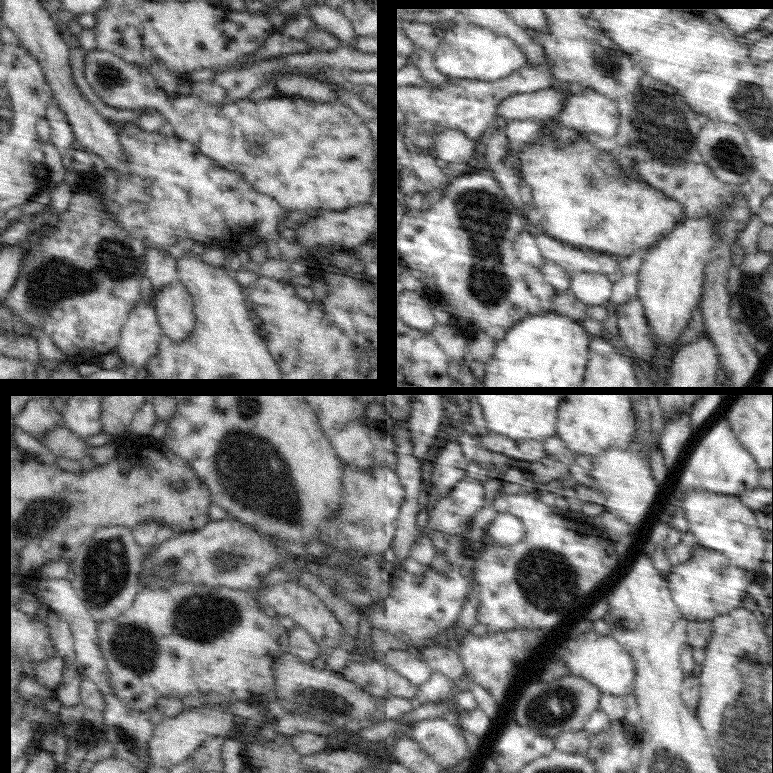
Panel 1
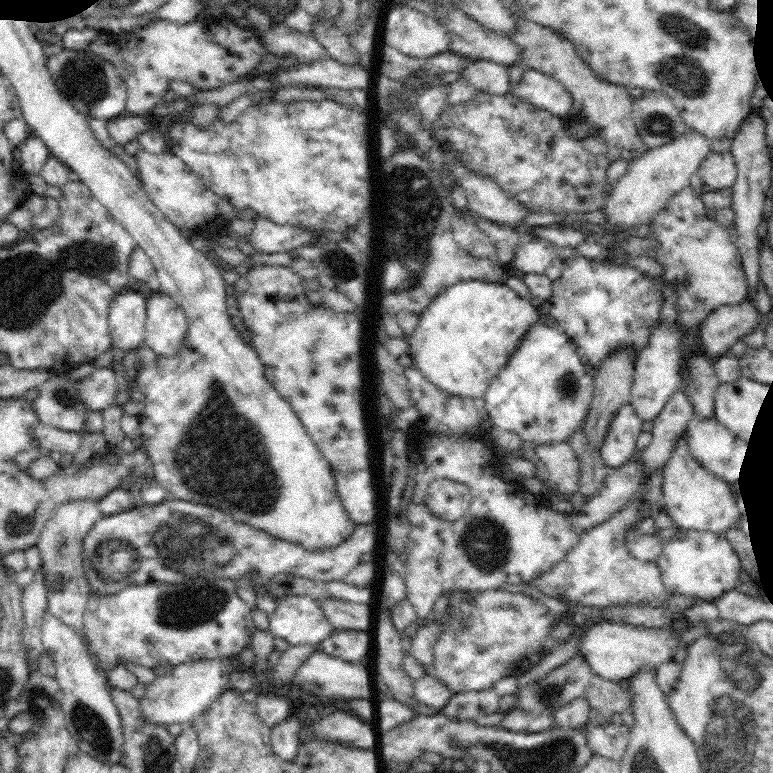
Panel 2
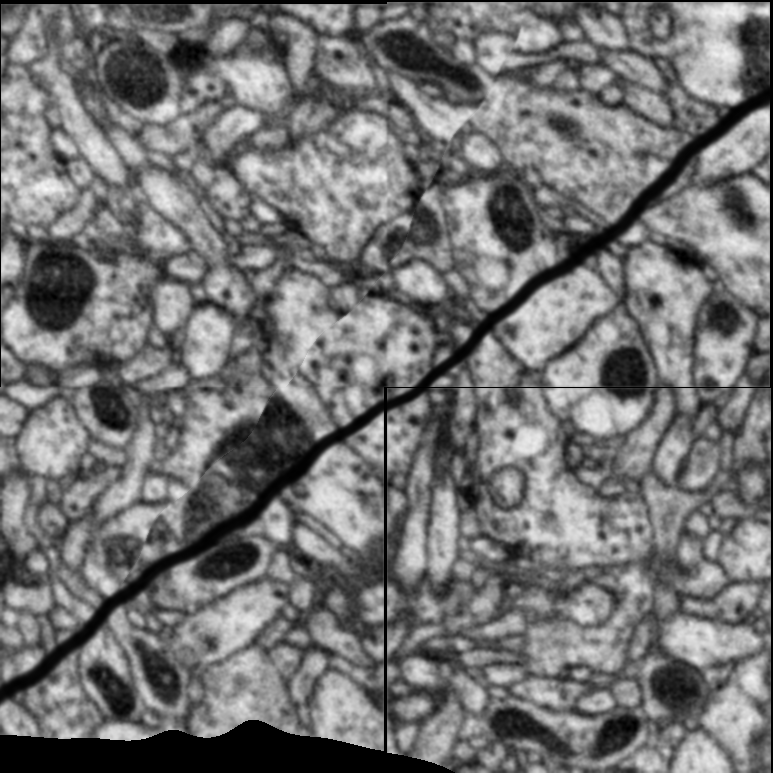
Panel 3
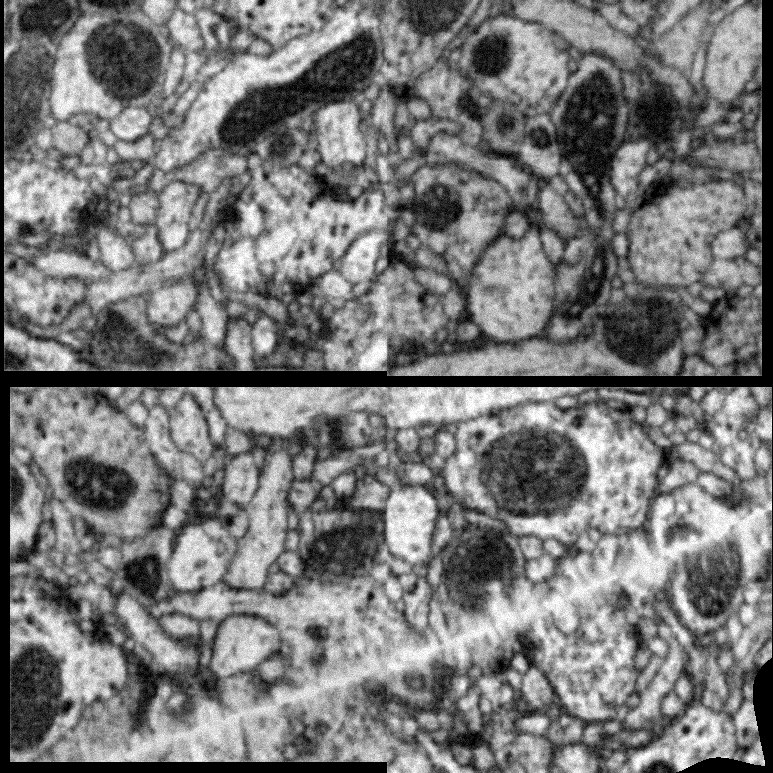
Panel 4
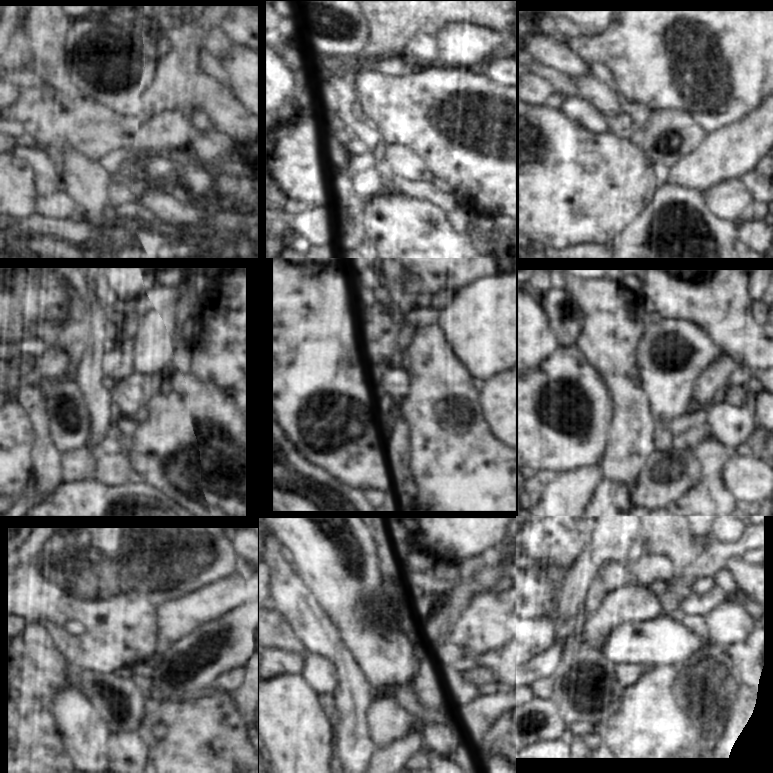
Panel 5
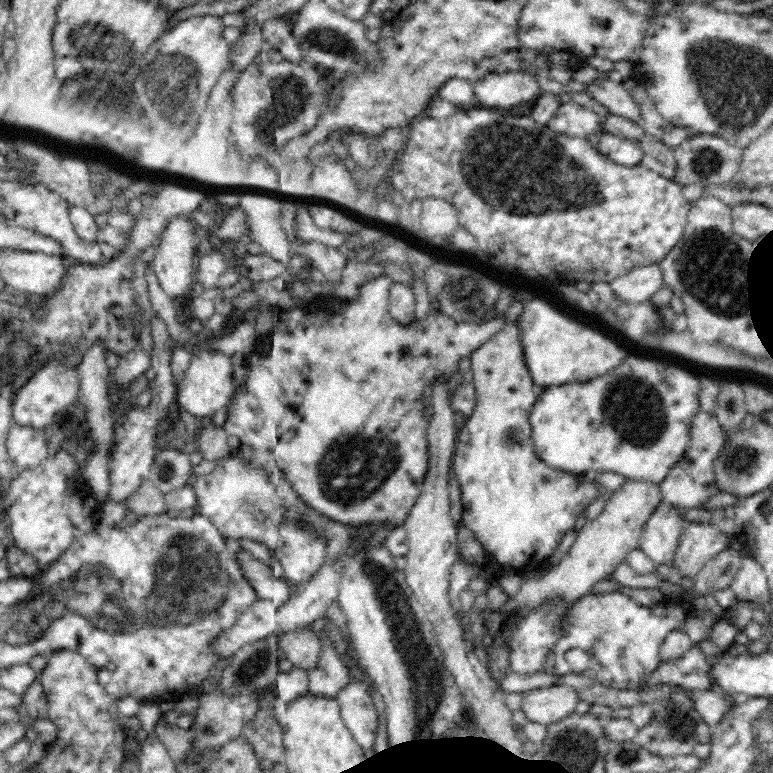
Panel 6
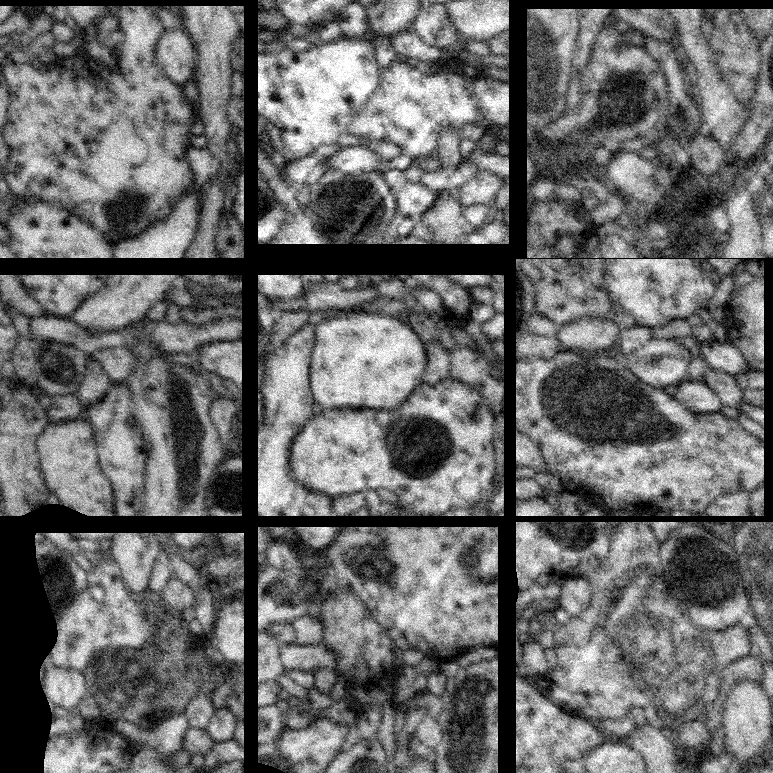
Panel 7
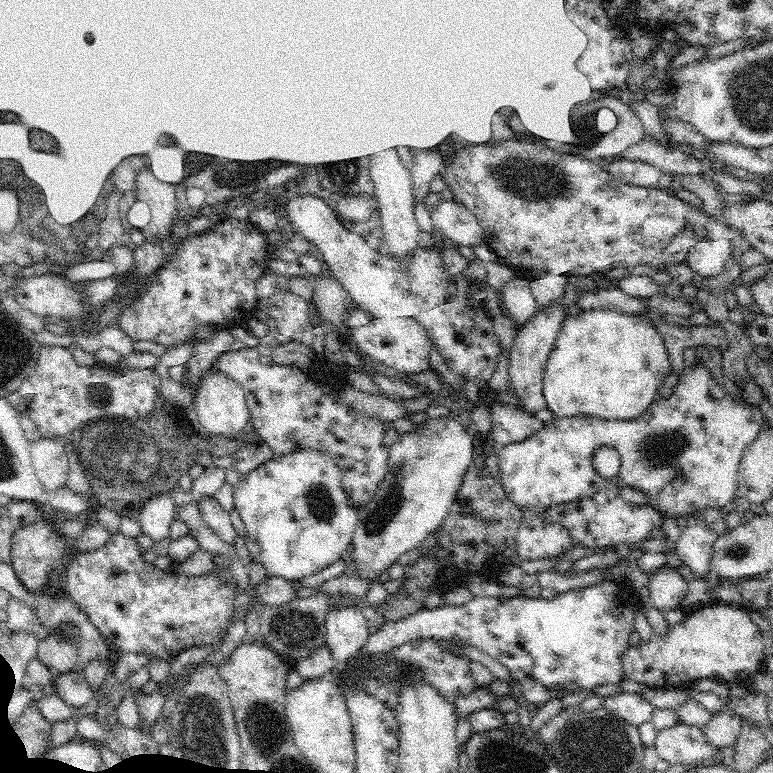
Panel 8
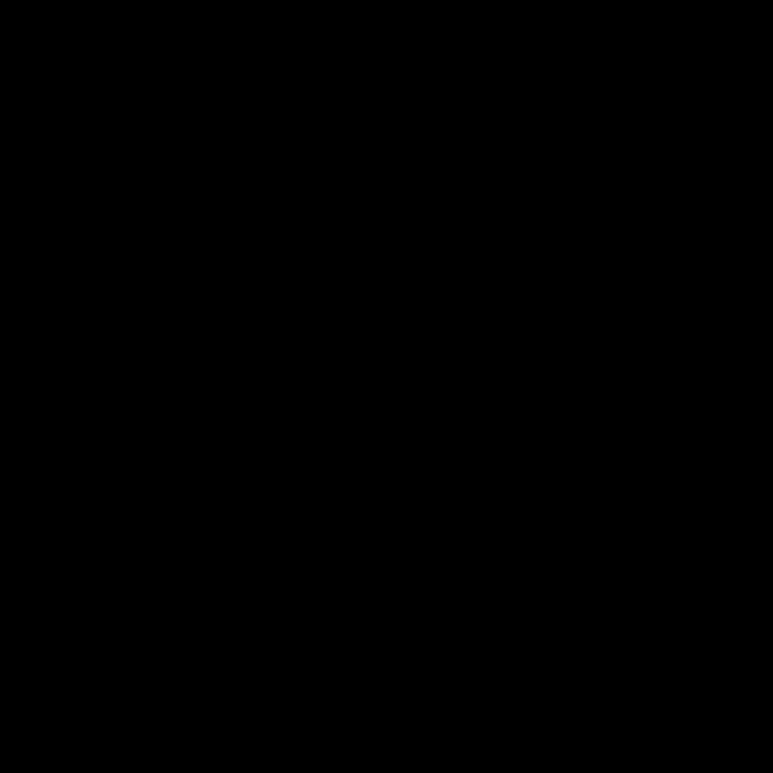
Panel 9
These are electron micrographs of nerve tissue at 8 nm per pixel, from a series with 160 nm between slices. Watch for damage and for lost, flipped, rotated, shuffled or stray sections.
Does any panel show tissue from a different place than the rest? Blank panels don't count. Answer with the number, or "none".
4

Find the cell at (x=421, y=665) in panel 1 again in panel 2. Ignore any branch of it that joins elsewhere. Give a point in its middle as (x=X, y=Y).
(x=343, y=615)

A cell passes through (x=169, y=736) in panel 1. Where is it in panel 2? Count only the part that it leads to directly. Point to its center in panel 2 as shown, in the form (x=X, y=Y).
(x=186, y=689)

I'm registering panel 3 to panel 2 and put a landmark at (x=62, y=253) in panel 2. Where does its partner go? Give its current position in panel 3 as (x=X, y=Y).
(x=106, y=251)

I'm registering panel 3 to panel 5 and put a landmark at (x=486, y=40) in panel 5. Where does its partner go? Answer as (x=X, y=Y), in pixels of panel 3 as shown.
(x=557, y=42)

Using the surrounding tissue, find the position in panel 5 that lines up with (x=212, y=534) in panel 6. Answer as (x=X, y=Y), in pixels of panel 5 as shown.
(x=162, y=503)

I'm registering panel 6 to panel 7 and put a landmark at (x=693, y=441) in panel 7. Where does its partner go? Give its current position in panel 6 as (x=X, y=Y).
(x=621, y=206)

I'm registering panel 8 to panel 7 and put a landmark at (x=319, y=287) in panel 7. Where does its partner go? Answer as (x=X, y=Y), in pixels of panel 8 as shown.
(x=545, y=290)

